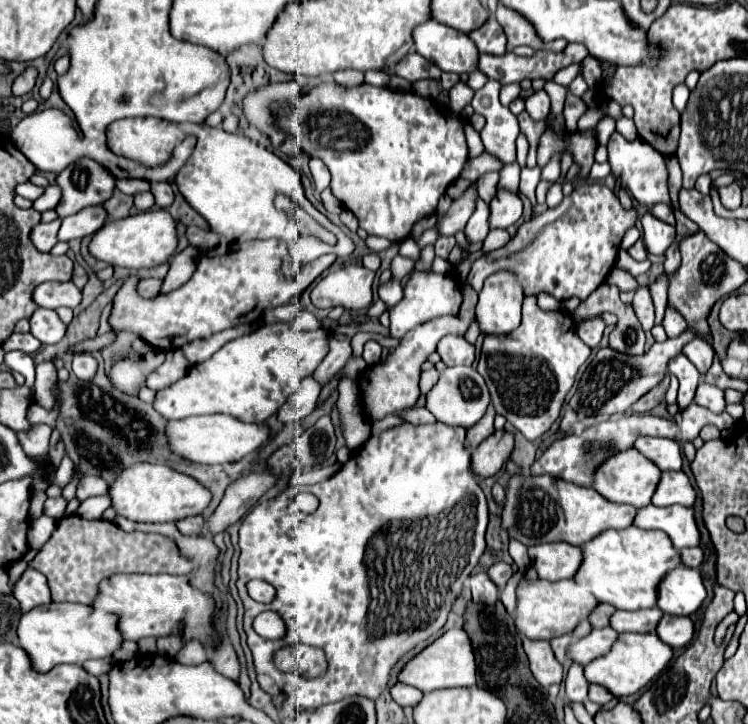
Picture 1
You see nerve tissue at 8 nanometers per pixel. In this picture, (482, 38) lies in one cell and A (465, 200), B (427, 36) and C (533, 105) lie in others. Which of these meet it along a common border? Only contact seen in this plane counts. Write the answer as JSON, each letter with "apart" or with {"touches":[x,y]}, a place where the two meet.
{"A":"apart","B":{"touches":[474,43]},"C":"apart"}

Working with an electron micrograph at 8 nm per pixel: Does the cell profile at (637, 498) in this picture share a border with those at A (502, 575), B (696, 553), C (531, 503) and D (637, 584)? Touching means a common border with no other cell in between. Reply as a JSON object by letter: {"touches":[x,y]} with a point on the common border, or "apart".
{"A":"apart","B":"apart","C":{"touches":[613,500]},"D":"apart"}

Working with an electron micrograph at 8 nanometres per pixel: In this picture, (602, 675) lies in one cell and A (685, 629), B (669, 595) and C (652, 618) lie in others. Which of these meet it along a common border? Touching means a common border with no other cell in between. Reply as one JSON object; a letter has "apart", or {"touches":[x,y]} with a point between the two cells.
{"A":{"touches":[664,641]},"B":"apart","C":{"touches":[637,632]}}

